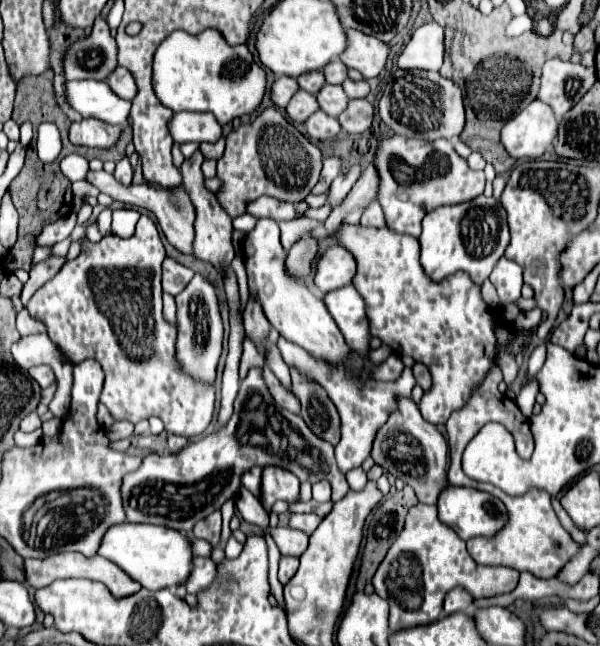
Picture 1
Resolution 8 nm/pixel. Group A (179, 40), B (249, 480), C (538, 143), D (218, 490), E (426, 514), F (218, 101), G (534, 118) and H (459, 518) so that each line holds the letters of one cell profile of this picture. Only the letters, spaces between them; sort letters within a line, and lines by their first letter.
A F
B
C G
D
E
H

